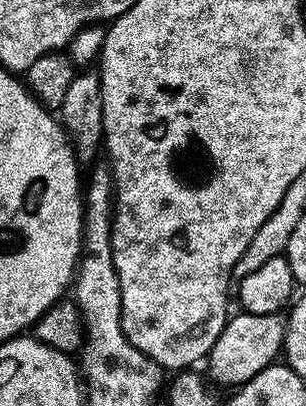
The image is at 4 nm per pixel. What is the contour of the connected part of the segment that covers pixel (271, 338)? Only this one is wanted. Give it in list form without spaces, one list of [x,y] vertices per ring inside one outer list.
[[[234,313],[226,321],[223,332],[219,332],[219,340],[215,340],[215,344],[211,348],[207,359],[208,377],[218,387],[233,386],[232,388],[240,388],[246,382],[250,382],[256,374],[263,372],[263,368],[274,365],[278,361],[285,344],[285,320],[286,315],[284,313]]]

